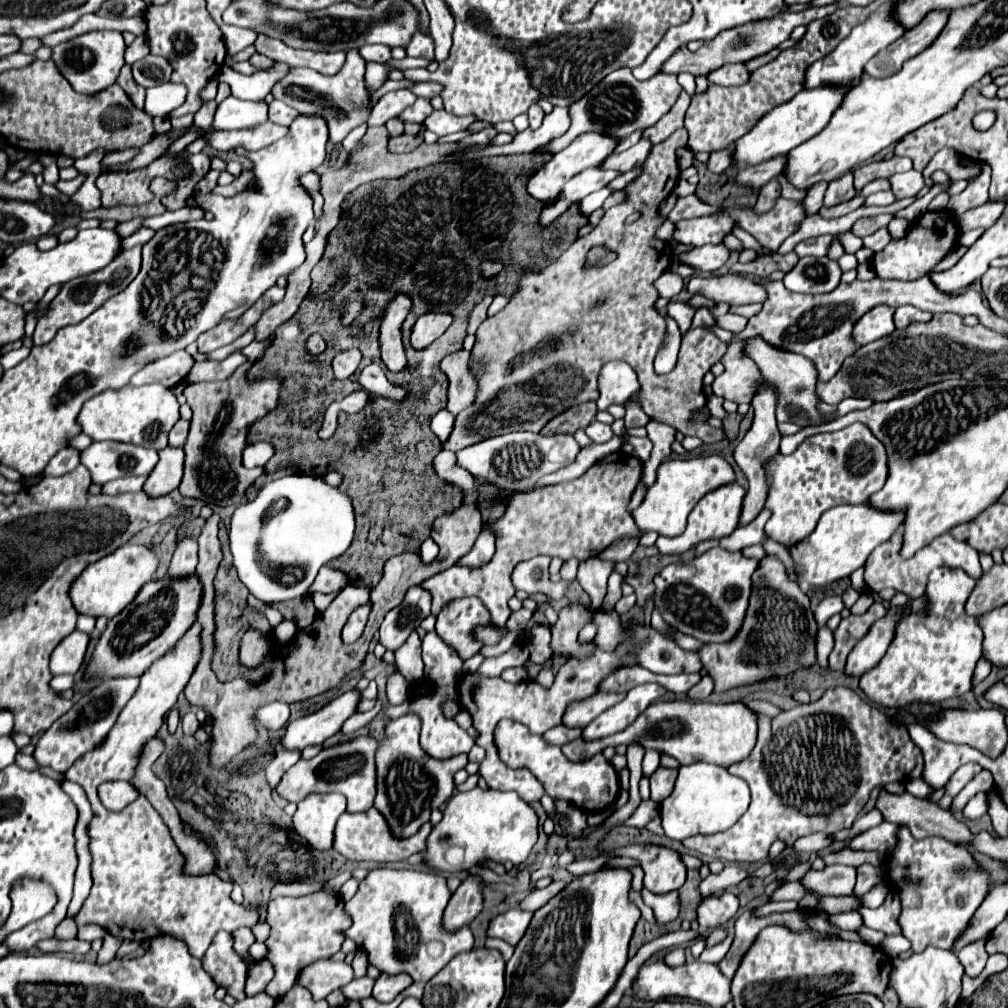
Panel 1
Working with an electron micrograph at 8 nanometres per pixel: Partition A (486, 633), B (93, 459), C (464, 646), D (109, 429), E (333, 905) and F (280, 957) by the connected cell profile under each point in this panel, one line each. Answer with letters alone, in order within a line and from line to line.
A
B
C
D
E F

